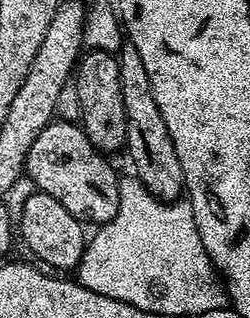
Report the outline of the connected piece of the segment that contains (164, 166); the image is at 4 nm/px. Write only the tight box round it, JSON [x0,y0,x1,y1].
[117,42,185,202]

